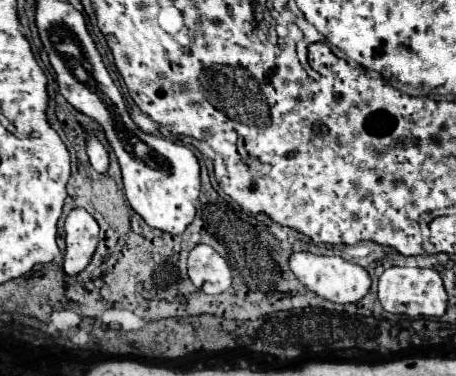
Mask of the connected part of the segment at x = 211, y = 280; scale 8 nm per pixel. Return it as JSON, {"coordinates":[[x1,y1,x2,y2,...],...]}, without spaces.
{"coordinates":[[198,244,188,254,188,278,206,294,220,294,230,288,232,274,226,260,210,246]]}

